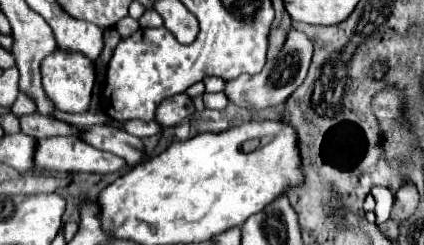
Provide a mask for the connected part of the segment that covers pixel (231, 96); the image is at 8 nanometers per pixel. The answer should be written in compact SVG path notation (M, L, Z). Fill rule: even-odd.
M291 27L287 31L287 39L285 39L283 49L279 51L279 55L273 61L265 63L261 73L257 73L253 77L239 75L237 79L227 81L225 95L231 103L247 107L247 109L265 109L265 107L281 105L305 81L311 57L313 57L313 41L305 33L299 33L295 27Z

